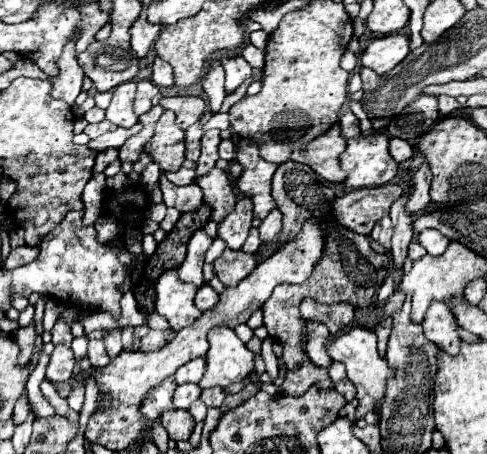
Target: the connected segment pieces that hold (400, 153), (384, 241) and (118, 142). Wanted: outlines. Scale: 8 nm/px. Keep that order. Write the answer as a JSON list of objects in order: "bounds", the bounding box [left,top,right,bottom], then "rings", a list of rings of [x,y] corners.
[{"bounds":[390,138,414,164],"rings":[[[392,138],[392,140],[390,140],[390,156],[392,156],[398,164],[404,164],[404,162],[408,162],[408,160],[414,156],[414,148],[412,148],[406,140]]]},{"bounds":[370,216,394,252],"rings":[[[384,216],[382,220],[376,222],[376,226],[374,226],[374,230],[372,230],[370,236],[372,236],[374,242],[378,242],[388,252],[390,250],[390,238],[392,238],[392,234],[394,234],[394,226],[390,222],[390,216]]]},{"bounds":[92,122,142,152],"rings":[[[138,122],[138,124],[136,124],[134,128],[130,128],[130,130],[116,128],[116,130],[112,130],[112,132],[106,132],[106,134],[102,134],[100,138],[92,140],[92,150],[102,152],[102,150],[106,150],[106,148],[120,148],[132,134],[136,134],[136,132],[140,132],[140,130],[142,130],[142,124]]]}]

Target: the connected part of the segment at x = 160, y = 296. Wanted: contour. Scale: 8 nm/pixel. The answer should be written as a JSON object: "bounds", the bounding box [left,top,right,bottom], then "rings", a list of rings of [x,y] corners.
{"bounds":[156,270,202,332],"rings":[[[166,270],[156,282],[156,312],[170,322],[174,332],[190,326],[202,312],[194,306],[196,286],[182,282],[178,270]]]}

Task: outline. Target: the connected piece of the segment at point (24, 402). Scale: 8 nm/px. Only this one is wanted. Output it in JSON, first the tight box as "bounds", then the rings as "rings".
{"bounds":[14,394,30,424],"rings":[[[22,394],[14,406],[14,424],[20,424],[20,420],[24,420],[30,414],[30,406],[28,406],[28,396]]]}

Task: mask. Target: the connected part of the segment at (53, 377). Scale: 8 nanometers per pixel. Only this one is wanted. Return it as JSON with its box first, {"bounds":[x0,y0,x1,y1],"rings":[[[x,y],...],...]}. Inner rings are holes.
{"bounds":[46,346,74,382],"rings":[[[56,346],[52,356],[50,356],[50,364],[46,368],[46,378],[50,382],[66,382],[72,376],[72,368],[74,368],[72,350]]]}

